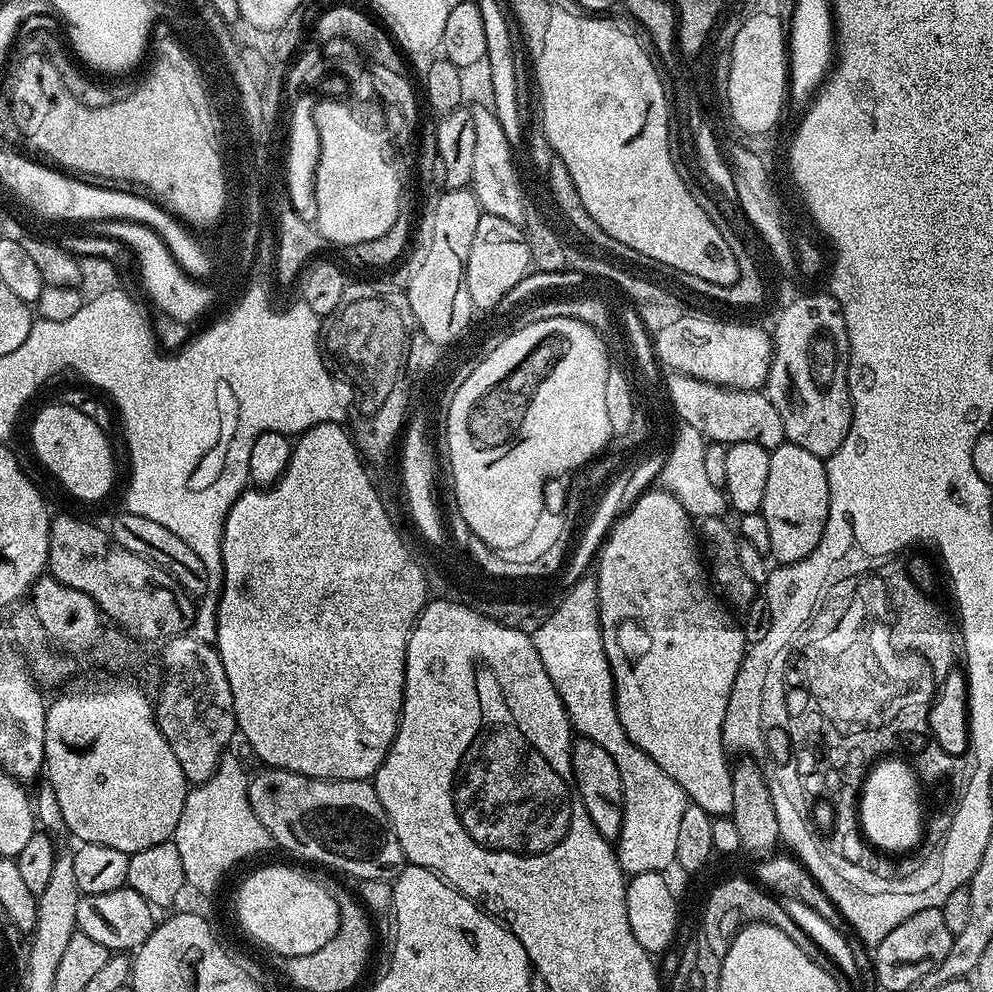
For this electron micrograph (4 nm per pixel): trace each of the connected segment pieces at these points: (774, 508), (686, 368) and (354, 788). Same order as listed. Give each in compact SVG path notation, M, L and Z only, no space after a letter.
M779 444L768 457L770 475L760 512L766 518L766 530L770 530L770 556L777 565L793 564L812 553L824 533L830 510L828 469L821 457L797 444Z
M694 314L679 315L679 318L670 324L659 327L654 334L653 345L655 357L672 372L684 373L690 377L696 377L700 381L710 381L712 384L720 384L728 388L750 389L757 391L766 383L769 374L769 364L772 361L771 335L748 324L726 322L704 318Z
M285 768L263 769L248 782L248 801L262 826L277 845L281 844L288 852L301 856L304 860L313 860L316 864L325 864L328 868L337 868L348 876L361 880L395 881L406 867L402 842L394 834L390 818L376 793L375 783L368 780L322 780L318 776L304 776L301 772L288 772Z

